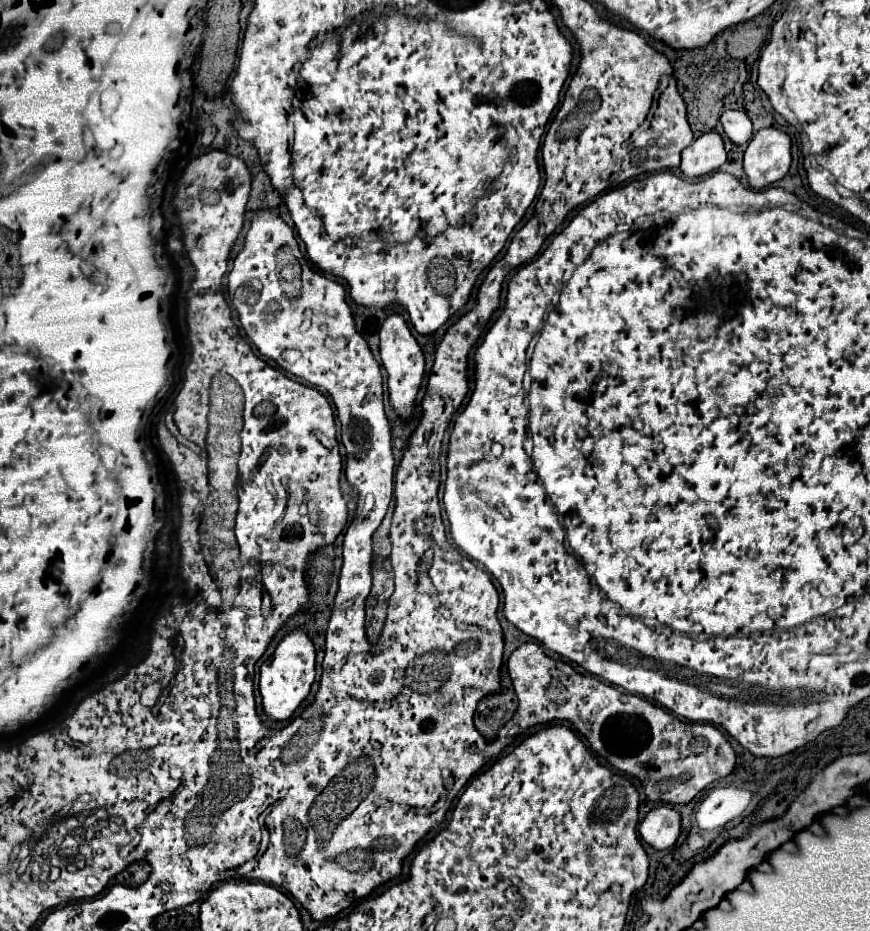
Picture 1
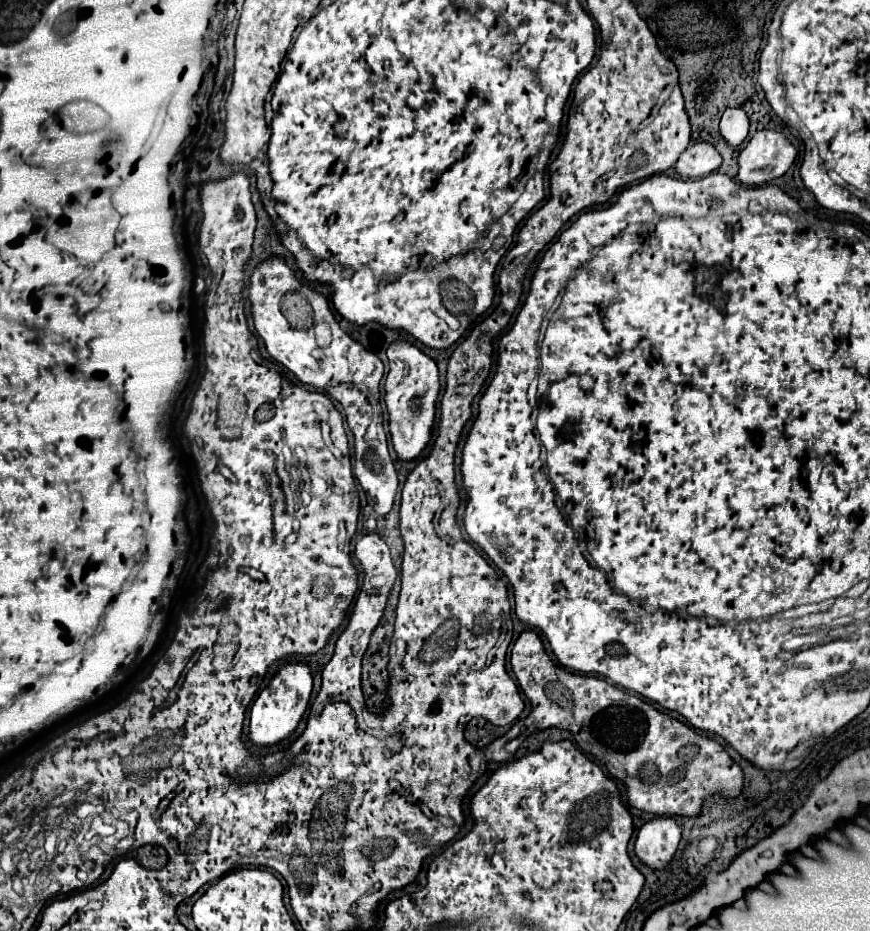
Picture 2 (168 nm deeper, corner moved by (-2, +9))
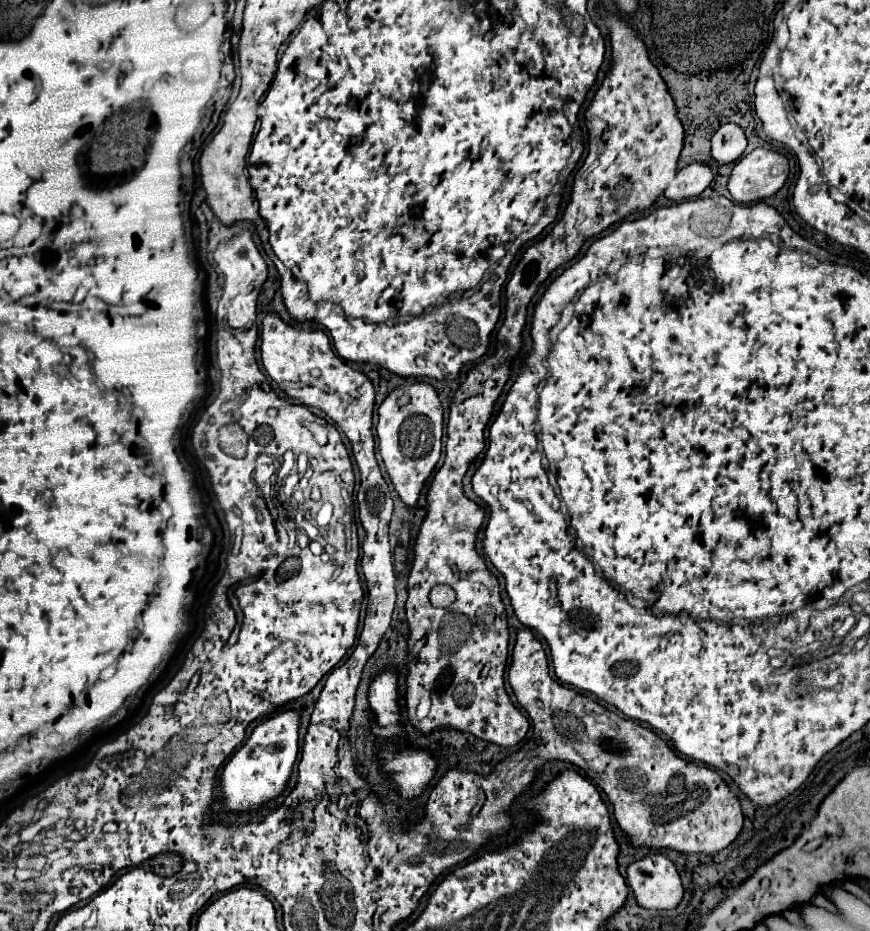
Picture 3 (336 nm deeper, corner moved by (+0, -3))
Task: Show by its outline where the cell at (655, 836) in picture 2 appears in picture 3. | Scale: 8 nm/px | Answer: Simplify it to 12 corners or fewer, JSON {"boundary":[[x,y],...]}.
{"boundary":[[660,852],[630,864],[626,882],[648,910],[684,896],[676,866]]}

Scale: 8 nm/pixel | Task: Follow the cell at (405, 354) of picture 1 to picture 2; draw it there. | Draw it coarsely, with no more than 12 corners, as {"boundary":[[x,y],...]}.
{"boundary":[[408,340],[386,354],[384,400],[398,458],[422,454],[440,390],[432,358]]}

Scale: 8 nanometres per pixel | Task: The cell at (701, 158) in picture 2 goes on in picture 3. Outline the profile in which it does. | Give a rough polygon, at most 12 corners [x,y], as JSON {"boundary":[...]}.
{"boundary":[[706,164],[678,170],[664,196],[672,202],[700,196],[712,182]]}

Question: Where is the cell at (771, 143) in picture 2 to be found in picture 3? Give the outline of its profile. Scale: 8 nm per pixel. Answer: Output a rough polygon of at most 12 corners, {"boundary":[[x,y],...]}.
{"boundary":[[756,148],[732,168],[740,204],[774,196],[788,160]]}

